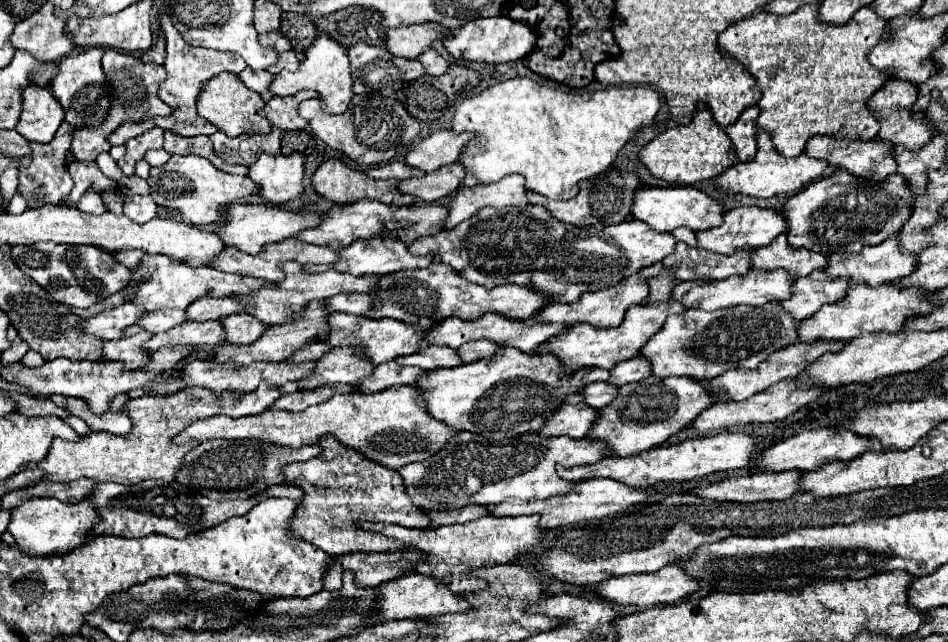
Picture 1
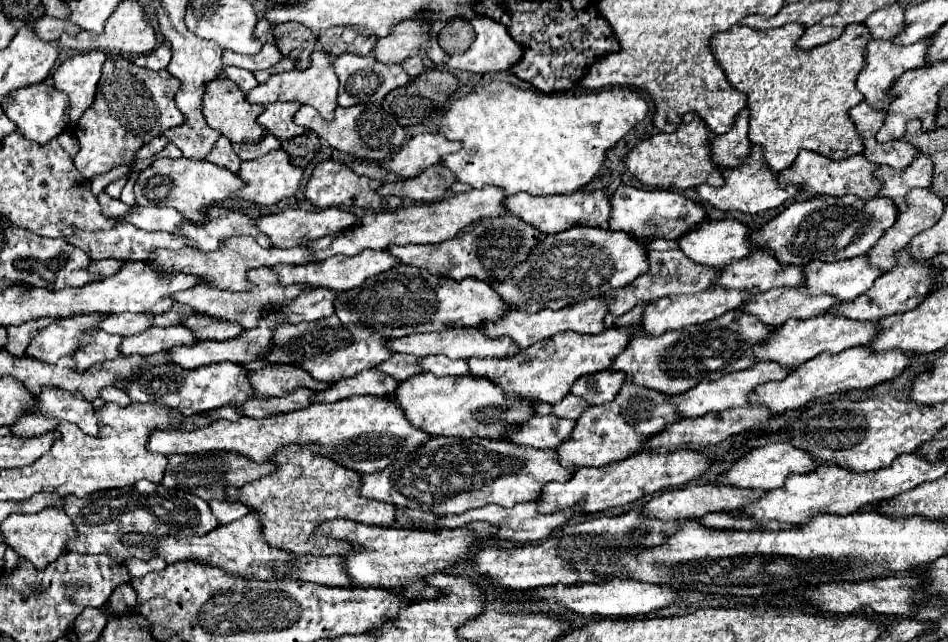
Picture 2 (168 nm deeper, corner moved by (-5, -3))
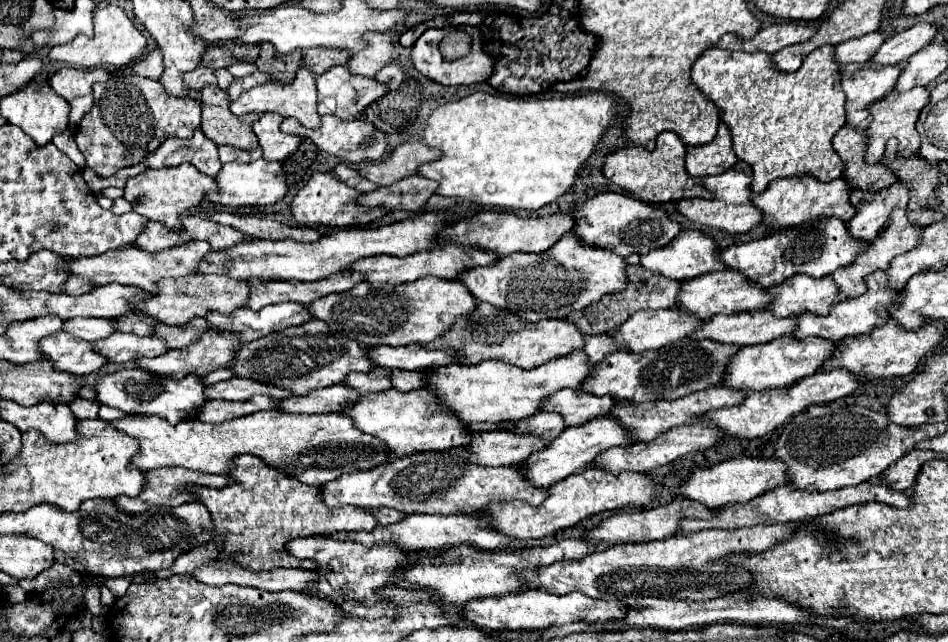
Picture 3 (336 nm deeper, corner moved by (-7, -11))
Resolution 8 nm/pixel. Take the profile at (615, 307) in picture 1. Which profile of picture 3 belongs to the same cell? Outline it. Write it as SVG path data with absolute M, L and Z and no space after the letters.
M478 303L478 309L472 313L472 317L468 315L468 319L458 319L456 325L452 325L452 329L448 331L448 335L434 339L426 347L452 349L460 353L460 363L466 365L474 365L486 359L502 359L516 367L532 369L546 363L548 359L556 359L560 355L566 355L568 351L582 349L584 335L568 319L542 319L540 323L526 323L510 311L498 309L490 303Z

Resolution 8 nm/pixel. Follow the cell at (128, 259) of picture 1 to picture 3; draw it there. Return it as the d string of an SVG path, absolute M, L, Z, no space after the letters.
M70 275L68 277L68 283L66 283L66 293L68 295L84 295L92 289L94 289L94 285L88 279L84 279L80 275Z

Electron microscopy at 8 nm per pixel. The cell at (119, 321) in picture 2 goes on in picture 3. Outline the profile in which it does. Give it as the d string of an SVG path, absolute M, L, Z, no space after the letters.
M68 319L64 331L84 341L100 341L116 333L116 325L110 319Z

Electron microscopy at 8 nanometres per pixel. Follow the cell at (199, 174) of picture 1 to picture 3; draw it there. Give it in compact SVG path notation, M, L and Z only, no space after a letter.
M182 163L176 167L162 167L162 169L148 169L132 179L128 179L124 189L124 199L132 203L134 211L148 217L150 221L160 221L166 227L180 227L180 213L192 209L204 201L210 191L218 191L214 177L200 173L194 165Z

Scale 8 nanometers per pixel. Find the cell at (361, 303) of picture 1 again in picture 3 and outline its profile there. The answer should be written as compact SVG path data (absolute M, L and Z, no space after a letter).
M280 303L270 305L260 311L252 311L248 307L236 309L232 315L208 315L208 323L220 331L234 331L240 335L244 343L264 337L272 331L286 329L288 325L300 325L310 321L314 315L308 311L306 305L300 303Z

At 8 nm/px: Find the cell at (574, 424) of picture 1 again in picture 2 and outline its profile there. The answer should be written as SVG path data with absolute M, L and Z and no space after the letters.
M552 413L544 417L532 417L530 421L522 423L516 431L508 431L502 439L520 447L534 447L534 449L556 449L562 441L570 437L574 429L574 421L558 419Z

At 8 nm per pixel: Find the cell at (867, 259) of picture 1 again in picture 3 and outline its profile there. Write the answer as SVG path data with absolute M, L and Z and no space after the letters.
M792 275L792 279L770 287L770 293L774 295L770 309L776 317L798 315L804 311L828 315L828 311L836 305L840 287L830 275L820 279L812 279L808 275Z

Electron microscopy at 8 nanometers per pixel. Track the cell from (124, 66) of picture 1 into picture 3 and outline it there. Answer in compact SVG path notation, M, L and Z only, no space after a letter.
M110 75L108 81L102 81L102 83L96 83L96 85L94 85L94 107L92 107L90 113L86 113L84 119L80 121L80 129L76 131L76 143L78 143L78 149L82 151L82 155L86 157L86 167L88 167L88 169L96 171L100 177L112 177L118 169L138 165L140 159L144 159L144 157L148 157L150 153L154 153L154 151L160 147L160 143L162 143L164 139L168 139L168 137L182 137L182 139L190 137L198 125L200 125L200 103L198 103L198 101L194 101L194 99L190 99L190 97L172 97L172 95L166 93L166 89L162 87L162 83L160 83L160 81L154 81L154 79L144 79L144 77L138 77L138 75Z

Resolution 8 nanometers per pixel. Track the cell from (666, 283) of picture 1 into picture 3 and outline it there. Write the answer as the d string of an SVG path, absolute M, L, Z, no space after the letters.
M586 335L586 345L584 345L584 353L588 355L590 363L600 363L600 359L604 359L608 353L618 351L620 345L610 337L610 335Z

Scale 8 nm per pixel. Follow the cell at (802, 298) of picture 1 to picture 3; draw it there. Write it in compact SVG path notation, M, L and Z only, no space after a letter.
M760 309L750 313L714 315L696 331L694 339L714 339L734 345L768 343L780 335L790 335L796 329L796 317L774 317L772 311Z

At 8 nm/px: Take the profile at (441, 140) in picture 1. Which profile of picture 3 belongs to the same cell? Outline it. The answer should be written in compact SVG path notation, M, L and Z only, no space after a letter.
M412 141L398 145L390 155L386 155L380 163L370 163L360 169L360 175L370 179L372 183L386 187L392 185L404 177L416 175L416 171L424 163L432 163L440 159L442 153L436 147L428 147L426 143Z

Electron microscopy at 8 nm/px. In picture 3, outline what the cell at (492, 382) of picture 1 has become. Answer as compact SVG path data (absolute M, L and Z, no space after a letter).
M424 387L412 389L408 393L388 389L382 393L368 393L356 401L356 407L348 407L346 411L356 427L364 433L380 437L394 457L412 455L416 451L444 451L458 445L468 445L476 431L468 429L468 425L444 411L442 403Z

